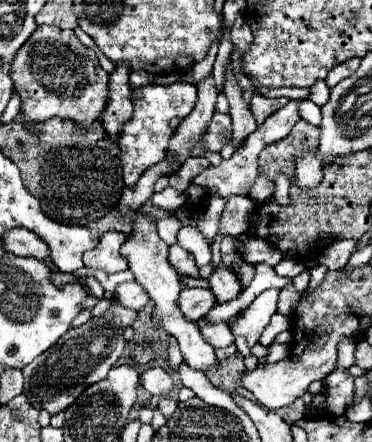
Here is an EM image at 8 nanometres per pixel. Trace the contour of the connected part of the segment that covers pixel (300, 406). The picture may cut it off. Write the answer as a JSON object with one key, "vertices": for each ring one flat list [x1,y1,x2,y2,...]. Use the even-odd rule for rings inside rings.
{"vertices":[[298,398,292,406,288,406,288,408,280,408,280,410,276,410,282,418,286,418,286,422,288,424,294,424,294,422,298,422,300,418,304,418,304,402,302,402,302,398]]}

